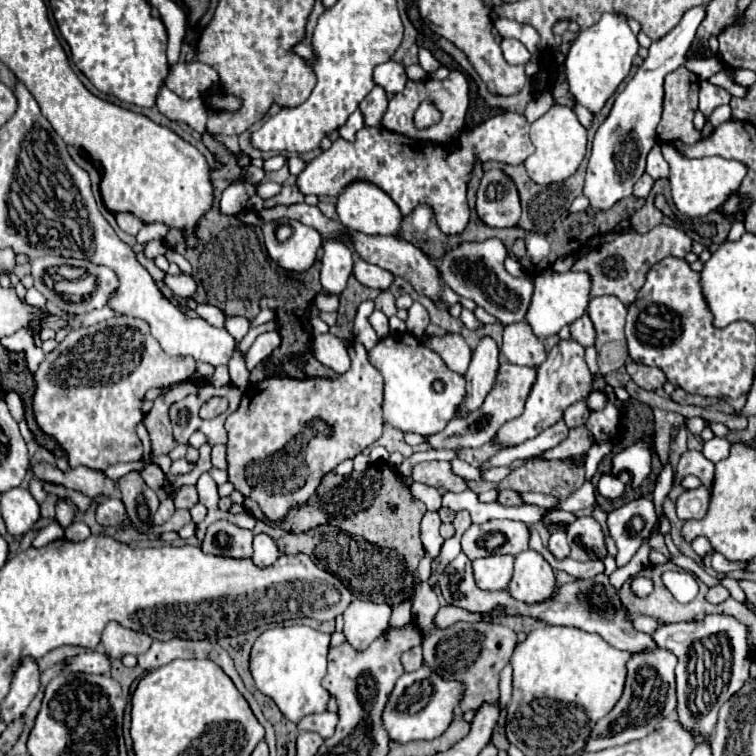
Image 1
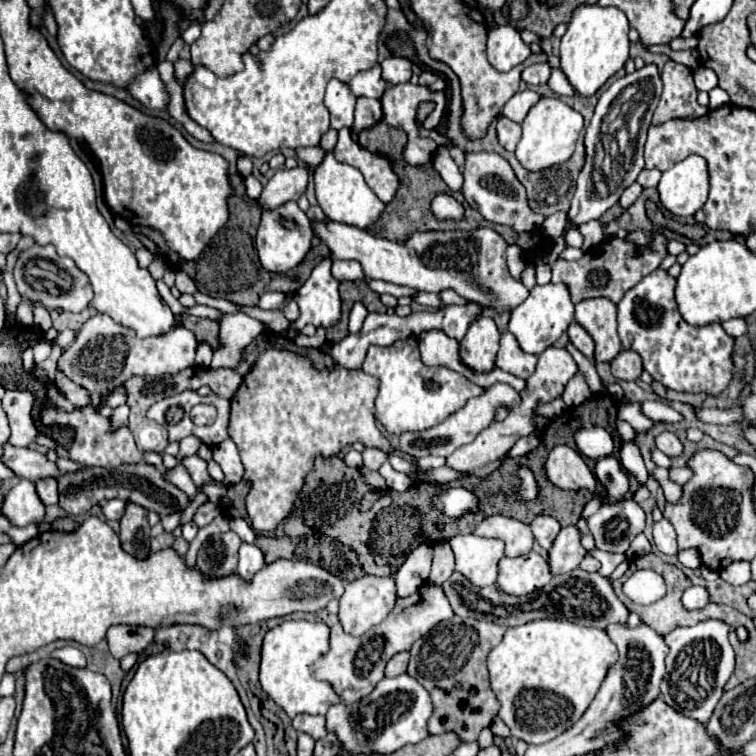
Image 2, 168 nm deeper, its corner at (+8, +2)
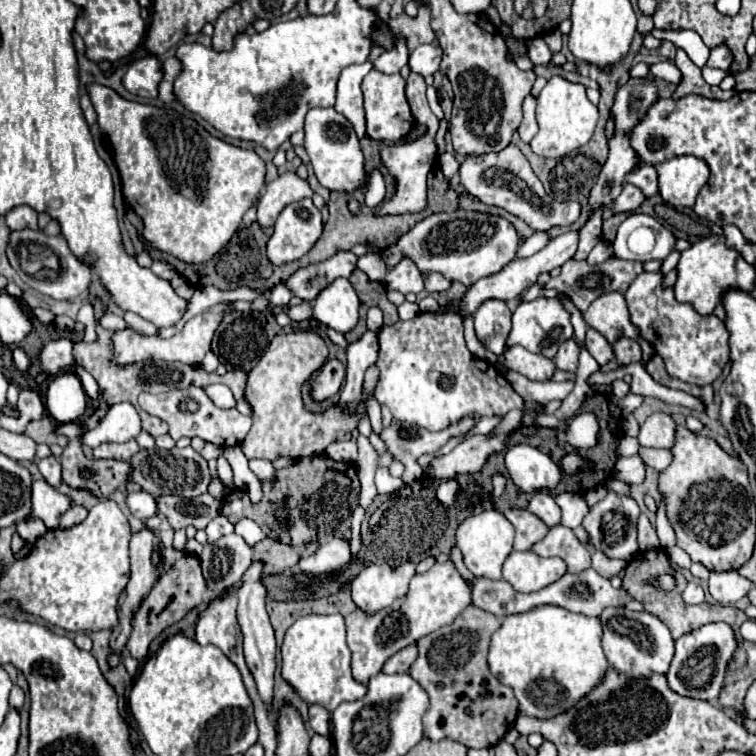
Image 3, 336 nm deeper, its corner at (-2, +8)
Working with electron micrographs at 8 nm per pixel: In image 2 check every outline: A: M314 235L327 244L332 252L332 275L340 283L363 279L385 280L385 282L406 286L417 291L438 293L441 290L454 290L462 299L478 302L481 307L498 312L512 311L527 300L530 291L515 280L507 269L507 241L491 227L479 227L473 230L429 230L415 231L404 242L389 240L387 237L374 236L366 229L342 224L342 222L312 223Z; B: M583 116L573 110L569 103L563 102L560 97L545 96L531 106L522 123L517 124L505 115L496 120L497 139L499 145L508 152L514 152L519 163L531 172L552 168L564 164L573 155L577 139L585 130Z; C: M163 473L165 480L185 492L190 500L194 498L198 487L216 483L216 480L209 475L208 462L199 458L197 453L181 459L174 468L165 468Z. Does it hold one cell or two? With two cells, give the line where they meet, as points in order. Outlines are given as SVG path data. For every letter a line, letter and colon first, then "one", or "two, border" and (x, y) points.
A: two, border (332, 259), (354, 259), (360, 265), (365, 278)
B: two, border (520, 124), (521, 135), (514, 151)
C: two, border (178, 462), (187, 470), (192, 480), (198, 486)

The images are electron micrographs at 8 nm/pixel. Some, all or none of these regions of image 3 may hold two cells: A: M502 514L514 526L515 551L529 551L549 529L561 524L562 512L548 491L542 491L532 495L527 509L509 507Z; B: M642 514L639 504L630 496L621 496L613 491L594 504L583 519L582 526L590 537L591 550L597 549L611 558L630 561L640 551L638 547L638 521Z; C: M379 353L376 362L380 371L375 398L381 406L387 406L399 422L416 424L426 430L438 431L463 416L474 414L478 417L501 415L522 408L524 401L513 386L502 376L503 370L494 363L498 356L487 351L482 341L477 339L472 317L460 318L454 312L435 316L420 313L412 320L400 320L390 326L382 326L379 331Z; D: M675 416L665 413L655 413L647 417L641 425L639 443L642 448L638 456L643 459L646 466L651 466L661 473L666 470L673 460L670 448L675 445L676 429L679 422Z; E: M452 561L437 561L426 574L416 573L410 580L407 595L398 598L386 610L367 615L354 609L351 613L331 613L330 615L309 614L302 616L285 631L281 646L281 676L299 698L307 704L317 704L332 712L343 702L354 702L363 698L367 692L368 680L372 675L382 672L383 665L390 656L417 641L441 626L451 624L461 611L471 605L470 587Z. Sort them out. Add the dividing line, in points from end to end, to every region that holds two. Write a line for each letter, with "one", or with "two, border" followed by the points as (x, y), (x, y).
A: two, border (526, 509), (534, 513), (549, 528)
B: one
C: two, border (462, 318), (463, 337), (466, 347), (474, 355), (493, 364)
D: two, border (642, 447), (650, 446), (669, 449)
E: two, border (345, 614), (343, 622), (345, 641), (351, 655), (350, 672), (357, 681), (365, 685)

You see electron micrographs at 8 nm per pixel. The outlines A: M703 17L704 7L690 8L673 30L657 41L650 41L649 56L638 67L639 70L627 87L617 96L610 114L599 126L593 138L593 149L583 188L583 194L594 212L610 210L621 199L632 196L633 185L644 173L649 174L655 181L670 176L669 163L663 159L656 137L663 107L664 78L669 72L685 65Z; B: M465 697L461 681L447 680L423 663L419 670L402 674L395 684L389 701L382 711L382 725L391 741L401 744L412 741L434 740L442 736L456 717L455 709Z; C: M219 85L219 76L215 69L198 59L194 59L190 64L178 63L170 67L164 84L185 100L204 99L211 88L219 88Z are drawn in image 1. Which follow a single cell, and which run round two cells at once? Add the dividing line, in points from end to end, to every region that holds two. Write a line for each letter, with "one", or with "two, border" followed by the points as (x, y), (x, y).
A: two, border (658, 142), (646, 154), (645, 172)
B: one
C: one

